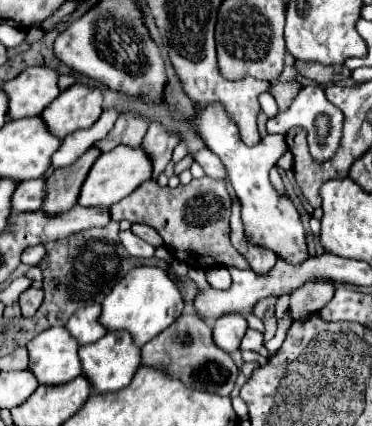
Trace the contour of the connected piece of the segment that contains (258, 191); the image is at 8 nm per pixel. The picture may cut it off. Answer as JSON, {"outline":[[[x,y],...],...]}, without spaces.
{"outline":[[[206,105],[200,113],[194,111],[190,119],[192,127],[196,129],[196,135],[204,141],[204,145],[216,153],[226,169],[228,169],[228,179],[236,191],[236,197],[242,203],[242,221],[246,227],[246,237],[262,247],[272,249],[276,255],[284,257],[290,263],[300,263],[308,259],[308,247],[304,241],[304,227],[300,223],[298,211],[292,205],[288,197],[280,197],[270,181],[268,173],[280,159],[280,155],[286,149],[286,141],[282,135],[268,135],[266,137],[266,149],[252,149],[248,147],[240,137],[238,137],[238,125],[226,117],[226,109],[222,105]]]}

